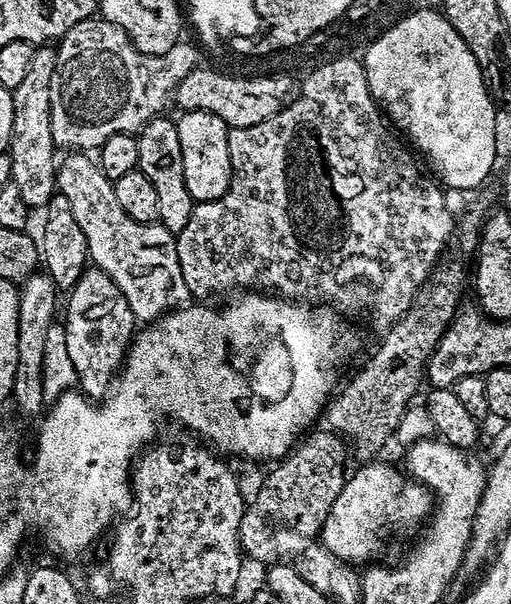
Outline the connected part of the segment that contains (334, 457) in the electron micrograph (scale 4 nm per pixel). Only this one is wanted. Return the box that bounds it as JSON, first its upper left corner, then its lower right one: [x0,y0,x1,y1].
[239,428,349,566]

